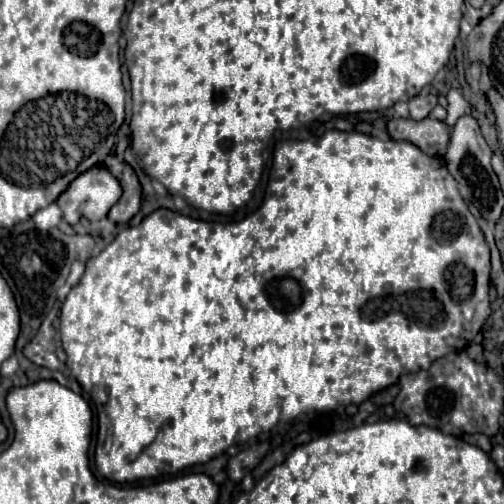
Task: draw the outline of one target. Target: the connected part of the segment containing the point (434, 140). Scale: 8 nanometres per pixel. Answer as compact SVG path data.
M395 118L387 124L387 130L393 140L407 140L435 158L445 156L451 138L451 126L437 118L425 118L419 122L411 118Z

